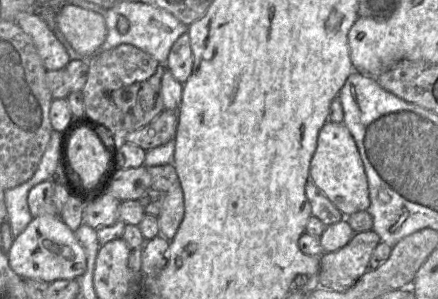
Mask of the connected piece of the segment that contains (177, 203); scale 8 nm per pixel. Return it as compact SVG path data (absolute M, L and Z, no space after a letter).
M180 181L167 192L162 209L158 215L160 235L169 241L176 235L184 218L184 194Z

